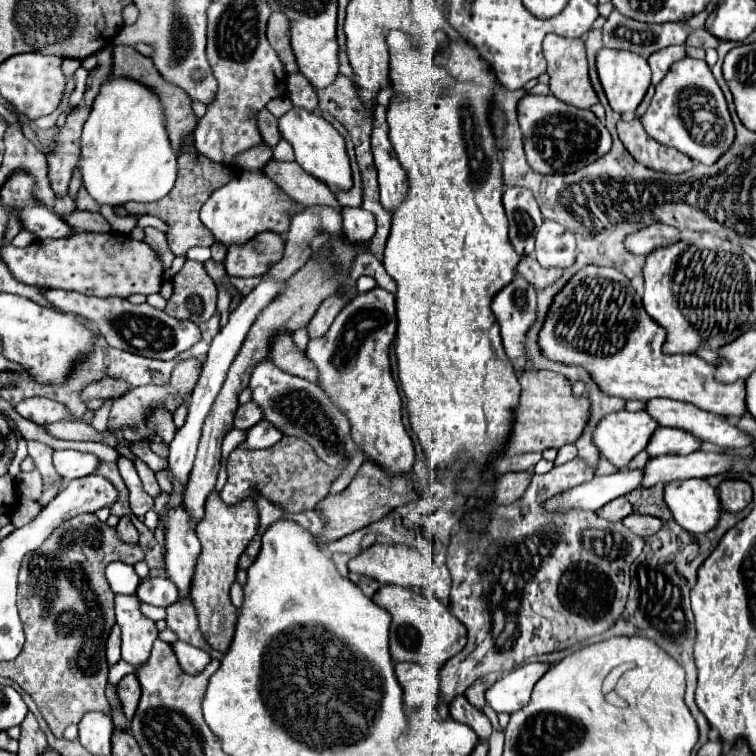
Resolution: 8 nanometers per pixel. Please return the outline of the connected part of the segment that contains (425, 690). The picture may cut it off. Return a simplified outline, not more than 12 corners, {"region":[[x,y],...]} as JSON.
{"region":[[397,662],[409,708],[435,706],[437,668]]}

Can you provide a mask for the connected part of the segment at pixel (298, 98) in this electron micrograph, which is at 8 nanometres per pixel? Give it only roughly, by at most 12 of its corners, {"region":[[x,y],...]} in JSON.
{"region":[[301,72],[287,76],[289,100],[309,112],[317,94]]}

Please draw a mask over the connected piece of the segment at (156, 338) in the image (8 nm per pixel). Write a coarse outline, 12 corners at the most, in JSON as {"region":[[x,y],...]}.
{"region":[[45,290],[113,348],[173,360],[201,340],[147,302]]}

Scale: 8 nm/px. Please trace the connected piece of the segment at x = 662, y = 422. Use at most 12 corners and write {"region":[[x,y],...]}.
{"region":[[655,398],[645,410],[659,426],[691,432],[721,448],[751,438],[723,416],[693,404]]}

